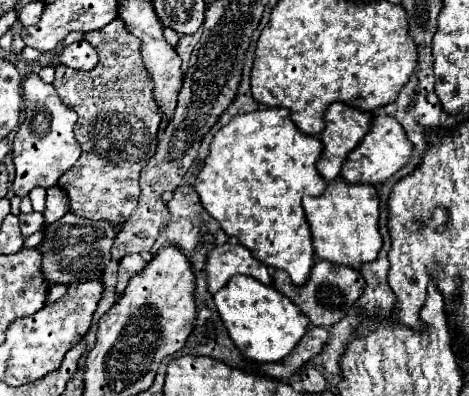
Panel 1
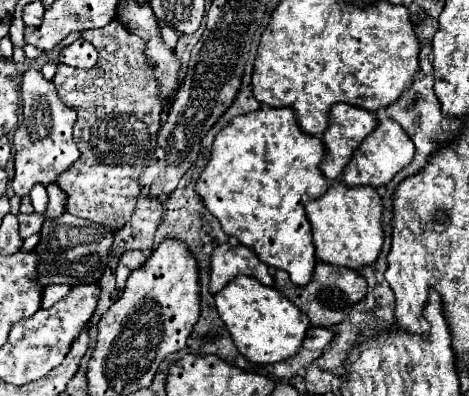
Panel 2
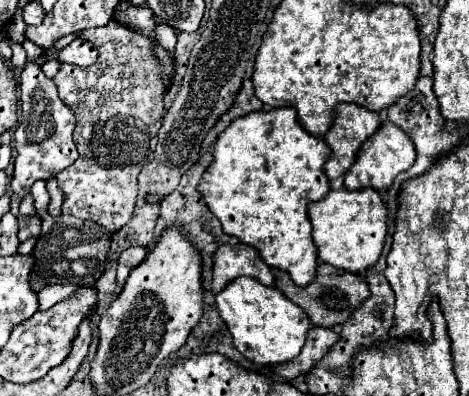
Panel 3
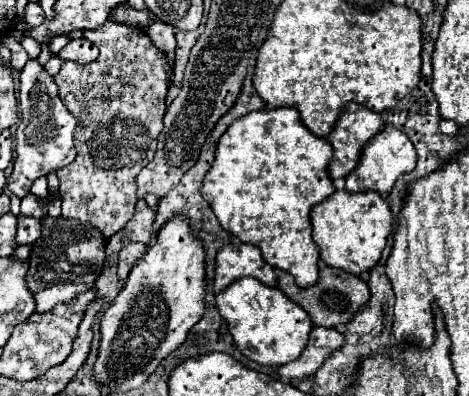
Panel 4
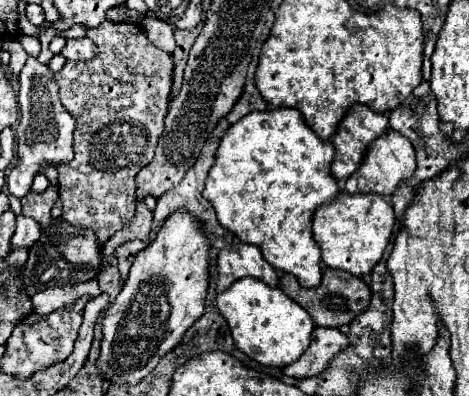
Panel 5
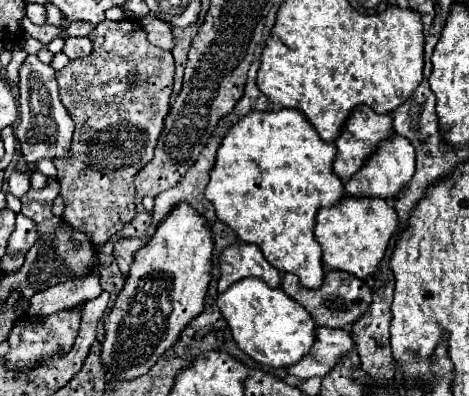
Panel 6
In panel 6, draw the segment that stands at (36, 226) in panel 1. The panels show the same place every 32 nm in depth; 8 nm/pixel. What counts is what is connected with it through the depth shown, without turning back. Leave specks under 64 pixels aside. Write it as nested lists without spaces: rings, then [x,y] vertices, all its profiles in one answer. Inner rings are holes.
[[[19,213],[16,215],[14,232],[8,238],[6,254],[10,254],[10,256],[16,256],[20,252],[24,254],[24,252],[28,252],[28,248],[32,248],[32,244],[36,240],[38,240],[38,234],[36,234],[34,222],[22,213]]]

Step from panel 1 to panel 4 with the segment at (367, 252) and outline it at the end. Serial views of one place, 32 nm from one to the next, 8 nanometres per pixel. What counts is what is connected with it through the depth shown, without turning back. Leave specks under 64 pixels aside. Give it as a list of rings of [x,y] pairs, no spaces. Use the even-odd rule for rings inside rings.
[[[338,190],[328,200],[312,208],[312,238],[320,248],[322,262],[356,276],[370,272],[380,260],[390,232],[392,210],[378,192],[350,194],[346,190]]]

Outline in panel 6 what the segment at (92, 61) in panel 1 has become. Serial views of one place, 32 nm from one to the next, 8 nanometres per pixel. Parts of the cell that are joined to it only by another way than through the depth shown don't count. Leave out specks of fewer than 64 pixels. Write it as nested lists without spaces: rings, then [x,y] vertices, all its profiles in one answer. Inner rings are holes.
[[[72,36],[72,38],[66,38],[66,44],[64,44],[64,50],[62,50],[62,52],[64,52],[70,60],[74,60],[74,58],[88,56],[90,50],[92,50],[90,38],[76,38],[76,36]]]

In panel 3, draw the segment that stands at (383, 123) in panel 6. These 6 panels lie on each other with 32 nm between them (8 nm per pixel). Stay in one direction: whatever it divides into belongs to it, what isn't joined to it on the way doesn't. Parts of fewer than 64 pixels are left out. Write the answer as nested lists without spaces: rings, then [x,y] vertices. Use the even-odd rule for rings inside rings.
[[[340,104],[336,108],[336,118],[328,134],[324,136],[326,144],[332,148],[324,172],[330,180],[342,178],[352,164],[360,146],[382,126],[382,120],[376,112],[366,110],[356,104]]]

